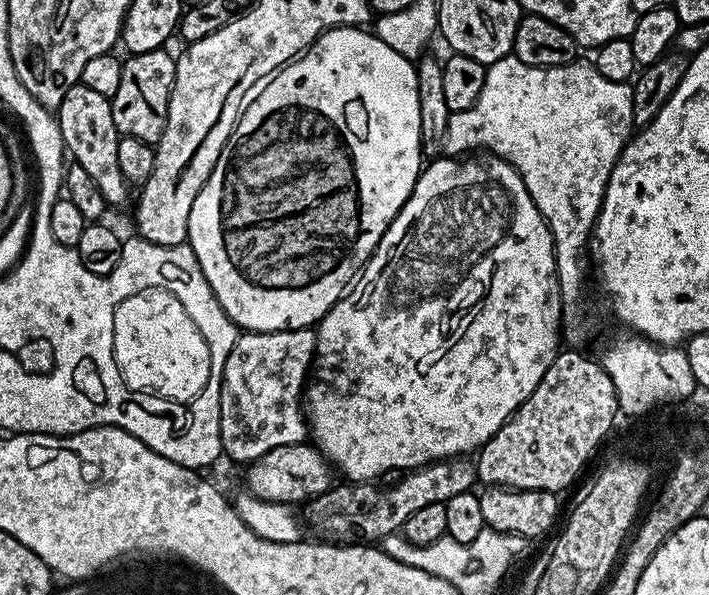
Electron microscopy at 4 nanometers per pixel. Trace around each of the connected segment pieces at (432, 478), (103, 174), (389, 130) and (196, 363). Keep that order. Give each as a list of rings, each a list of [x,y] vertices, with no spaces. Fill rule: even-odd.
[[[468,456],[435,460],[433,464],[423,464],[420,468],[405,471],[401,476],[404,477],[389,488],[375,488],[377,485],[372,482],[337,483],[303,505],[303,523],[312,527],[316,535],[313,537],[324,542],[383,542],[403,529],[410,514],[415,514],[425,506],[444,504],[457,494],[473,491],[477,483],[476,466]]]
[[[75,84],[70,86],[70,90],[66,90],[66,98],[62,98],[54,115],[60,123],[67,155],[78,166],[82,166],[82,170],[86,170],[90,178],[94,178],[98,190],[102,190],[102,198],[110,206],[126,203],[130,185],[122,174],[122,166],[118,164],[118,142],[121,134],[114,126],[111,99],[90,90],[90,86]]]
[[[332,26],[321,32],[317,40],[308,47],[307,52],[297,56],[294,60],[289,60],[283,68],[279,69],[279,71],[245,103],[244,110],[240,114],[240,120],[234,126],[234,130],[222,150],[222,154],[218,158],[218,162],[214,166],[214,170],[210,174],[206,186],[202,186],[202,190],[198,190],[198,198],[194,198],[194,206],[190,210],[188,239],[186,241],[198,258],[198,266],[202,266],[202,274],[206,278],[206,282],[210,282],[210,290],[214,290],[214,294],[218,298],[222,310],[226,310],[226,314],[236,323],[237,328],[245,332],[277,332],[278,330],[311,328],[319,325],[321,318],[323,318],[323,316],[344,297],[344,293],[352,287],[356,277],[359,276],[361,270],[364,269],[365,262],[374,254],[374,250],[378,246],[382,234],[386,234],[386,230],[390,226],[392,219],[398,214],[398,210],[402,210],[404,203],[412,197],[416,179],[420,177],[422,171],[422,163],[420,164],[420,160],[422,161],[422,153],[420,151],[421,126],[422,114],[420,113],[420,95],[418,94],[416,64],[411,60],[407,60],[402,54],[398,54],[398,50],[390,50],[390,46],[386,46],[386,42],[382,42],[382,38],[378,38],[375,31],[365,30],[360,26]]]
[[[147,288],[138,294],[130,294],[114,310],[114,334],[112,335],[112,353],[118,370],[126,386],[135,392],[148,392],[152,396],[161,396],[173,404],[192,403],[194,398],[206,386],[210,378],[210,346],[206,346],[203,327],[193,313],[182,306],[180,297],[167,288]]]

